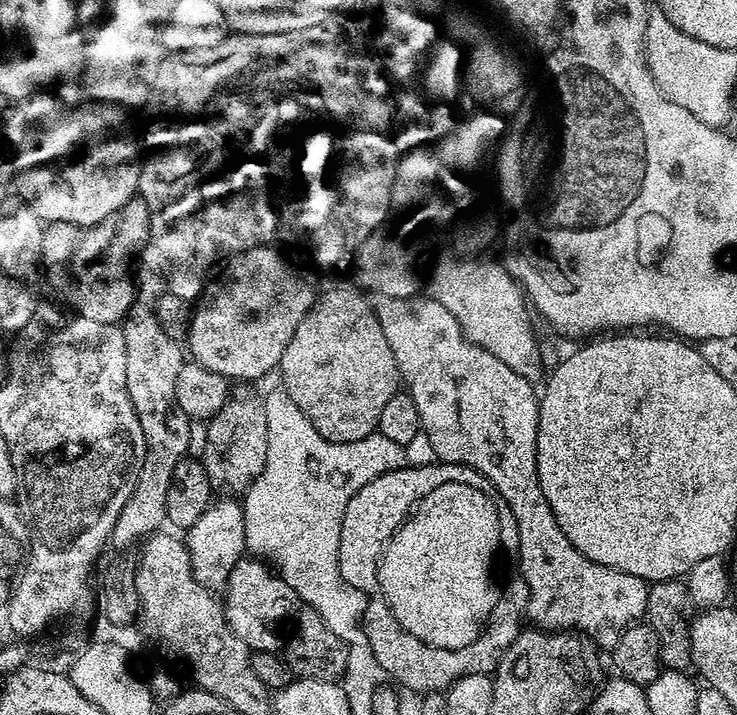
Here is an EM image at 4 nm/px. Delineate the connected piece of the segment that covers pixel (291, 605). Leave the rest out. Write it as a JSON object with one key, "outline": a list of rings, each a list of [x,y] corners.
{"outline":[[[242,558],[230,574],[226,595],[228,597],[222,600],[224,617],[234,634],[238,634],[253,652],[279,653],[286,643],[286,629],[298,611],[297,594],[284,577],[273,571],[263,559]]]}

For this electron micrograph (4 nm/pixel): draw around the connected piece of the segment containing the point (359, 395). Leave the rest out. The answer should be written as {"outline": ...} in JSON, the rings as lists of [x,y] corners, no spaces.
{"outline":[[[328,288],[317,295],[302,322],[298,322],[294,338],[286,342],[286,350],[282,350],[278,365],[278,373],[284,379],[284,393],[292,399],[294,406],[298,406],[298,410],[302,410],[302,414],[306,414],[314,430],[335,444],[358,442],[373,435],[386,402],[390,402],[390,398],[394,398],[394,394],[402,388],[398,362],[394,362],[394,350],[390,350],[390,342],[386,342],[386,334],[382,334],[376,311],[367,295],[352,288]]]}

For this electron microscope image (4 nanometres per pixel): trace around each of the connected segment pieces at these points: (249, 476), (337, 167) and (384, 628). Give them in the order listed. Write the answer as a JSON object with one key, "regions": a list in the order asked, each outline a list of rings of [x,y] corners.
{"regions":[[[[240,382],[228,393],[228,400],[207,421],[206,452],[202,459],[206,474],[210,478],[213,489],[222,491],[224,494],[243,494],[249,486],[262,474],[262,466],[266,466],[266,446],[268,445],[268,423],[266,422],[266,410],[264,409],[264,396],[256,393],[251,383]]],[[[329,14],[319,22],[314,22],[302,30],[290,30],[282,34],[250,34],[242,32],[229,34],[218,46],[206,46],[206,50],[182,50],[168,52],[162,66],[158,66],[158,78],[152,87],[150,101],[153,124],[148,133],[142,136],[145,149],[152,148],[152,153],[143,157],[140,165],[139,199],[146,202],[150,210],[150,234],[146,246],[138,257],[138,291],[136,300],[124,315],[122,327],[126,342],[126,390],[130,394],[130,402],[134,406],[134,414],[138,418],[138,426],[142,426],[142,434],[146,442],[146,454],[142,462],[142,470],[138,470],[138,482],[134,482],[134,490],[130,498],[126,498],[126,506],[122,506],[122,514],[118,514],[118,522],[114,522],[114,530],[110,537],[111,547],[128,548],[131,544],[139,545],[149,534],[155,534],[165,527],[168,518],[168,495],[172,481],[176,479],[176,468],[181,460],[187,457],[187,444],[190,442],[190,421],[188,415],[178,406],[176,387],[178,374],[186,363],[186,352],[181,341],[170,338],[156,317],[156,302],[167,292],[189,302],[195,301],[205,291],[204,283],[212,272],[212,267],[219,260],[227,261],[251,248],[263,248],[275,245],[275,240],[284,244],[301,244],[324,268],[336,268],[343,260],[351,261],[358,245],[366,242],[370,234],[385,227],[384,219],[388,211],[393,211],[392,191],[396,181],[396,165],[398,153],[391,138],[394,127],[394,100],[388,97],[389,77],[382,67],[381,61],[368,53],[364,45],[364,36],[360,28],[344,14]]],[[[437,462],[426,466],[395,468],[374,478],[374,482],[366,482],[366,486],[362,486],[362,490],[358,490],[346,505],[346,514],[342,514],[342,530],[338,538],[338,570],[342,578],[347,584],[363,592],[365,597],[371,598],[364,609],[362,623],[366,638],[374,650],[374,658],[378,658],[385,677],[393,676],[402,687],[418,692],[417,694],[444,692],[451,688],[454,681],[470,674],[495,673],[501,658],[504,657],[504,651],[520,635],[520,619],[523,621],[528,611],[526,578],[513,574],[508,585],[504,584],[499,591],[497,604],[488,615],[487,624],[481,630],[480,636],[460,649],[438,649],[408,633],[392,613],[391,606],[383,596],[377,594],[380,591],[377,565],[385,544],[412,516],[420,500],[426,498],[431,491],[437,490],[438,486],[442,486],[446,478],[472,482],[477,479],[477,475],[473,468],[467,468],[464,464]]]]}

